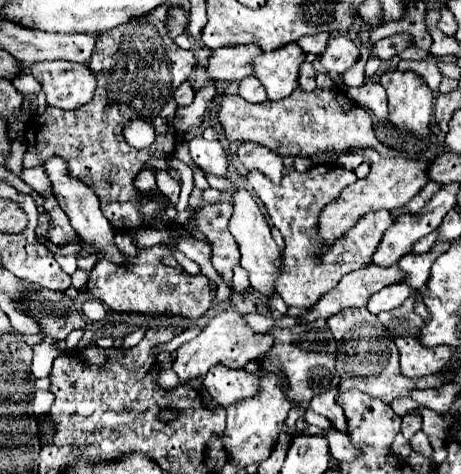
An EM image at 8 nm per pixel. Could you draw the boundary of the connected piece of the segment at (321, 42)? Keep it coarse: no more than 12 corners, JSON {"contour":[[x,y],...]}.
{"contour":[[325,33],[301,37],[297,45],[305,53],[321,55],[327,45]]}

